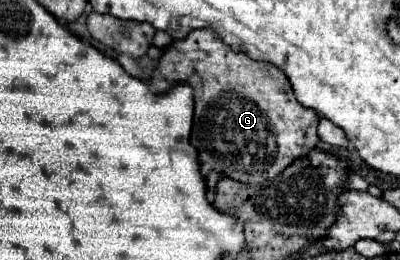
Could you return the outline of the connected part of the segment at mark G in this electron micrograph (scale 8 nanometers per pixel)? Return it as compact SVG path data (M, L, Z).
M198 29L192 31L186 39L174 41L174 47L168 47L158 63L158 69L152 75L150 89L154 93L166 93L178 83L188 83L194 89L194 125L190 143L196 147L200 163L208 165L212 171L222 177L230 177L238 183L256 185L264 179L272 179L284 171L292 159L306 157L318 143L318 113L302 107L294 97L290 81L284 79L284 73L266 61L252 61L250 57L236 53L232 47L224 51L224 69L220 61L220 37L214 31Z

